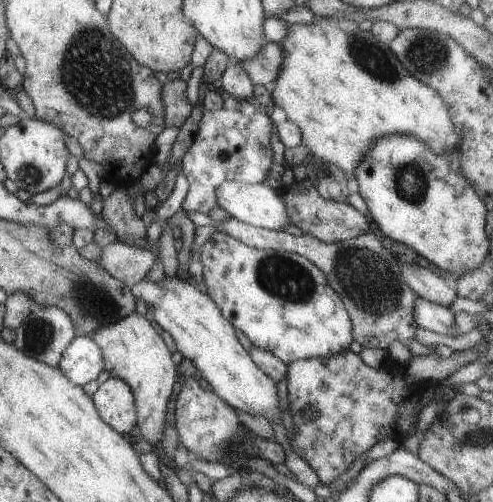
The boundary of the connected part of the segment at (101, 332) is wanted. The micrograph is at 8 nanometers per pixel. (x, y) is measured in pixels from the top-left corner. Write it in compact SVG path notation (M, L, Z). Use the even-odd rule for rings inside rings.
M135 311L113 325L99 327L95 333L91 333L90 338L101 348L103 369L129 384L135 399L137 425L141 435L150 444L157 446L167 427L167 405L175 389L178 365L173 363L170 346L165 345L165 340L150 321L150 315L142 316Z

